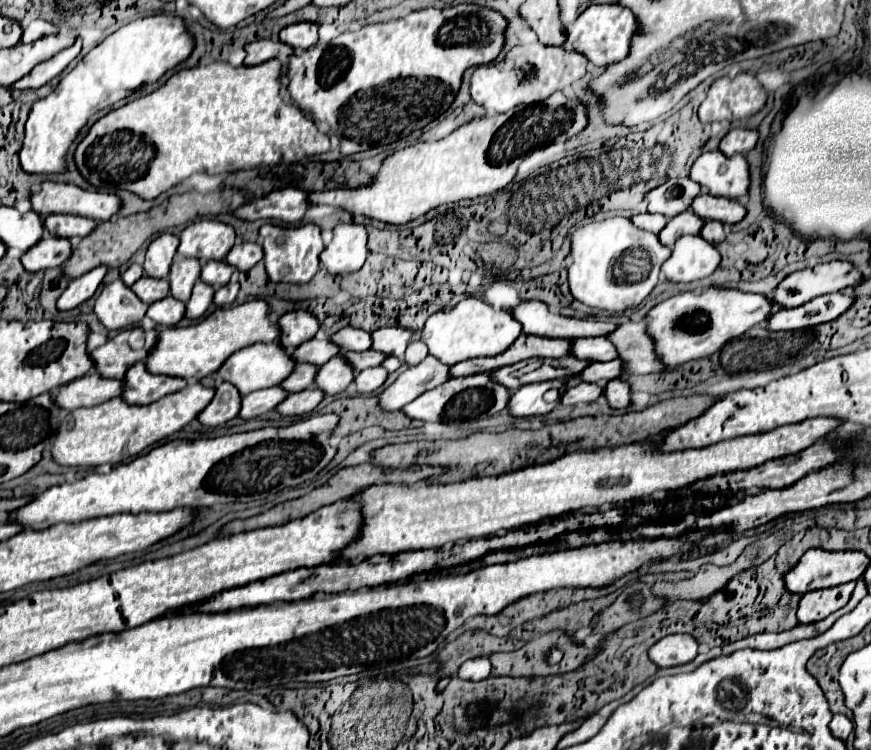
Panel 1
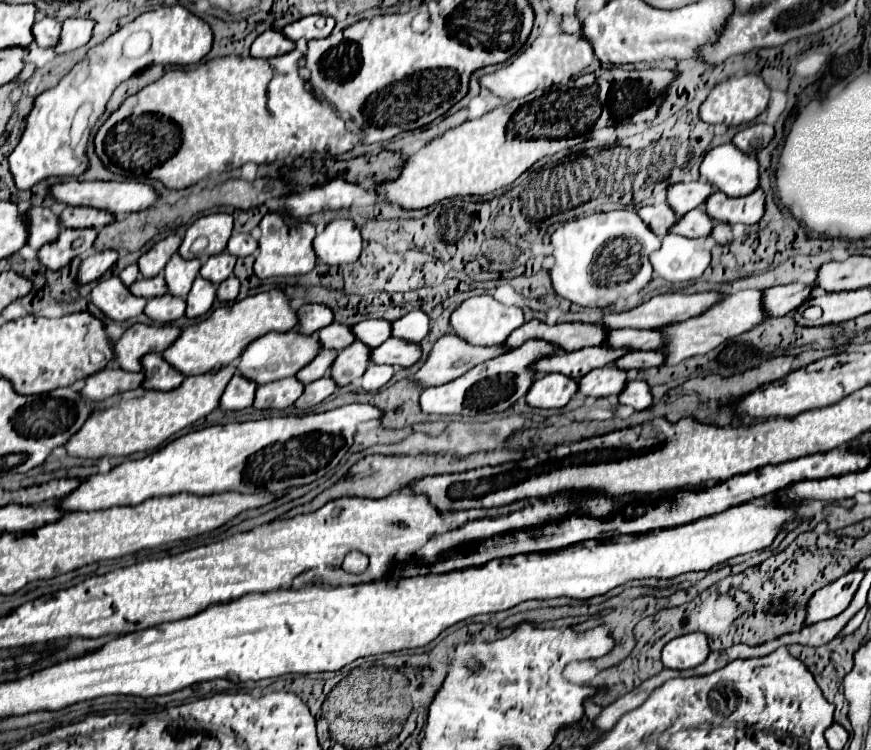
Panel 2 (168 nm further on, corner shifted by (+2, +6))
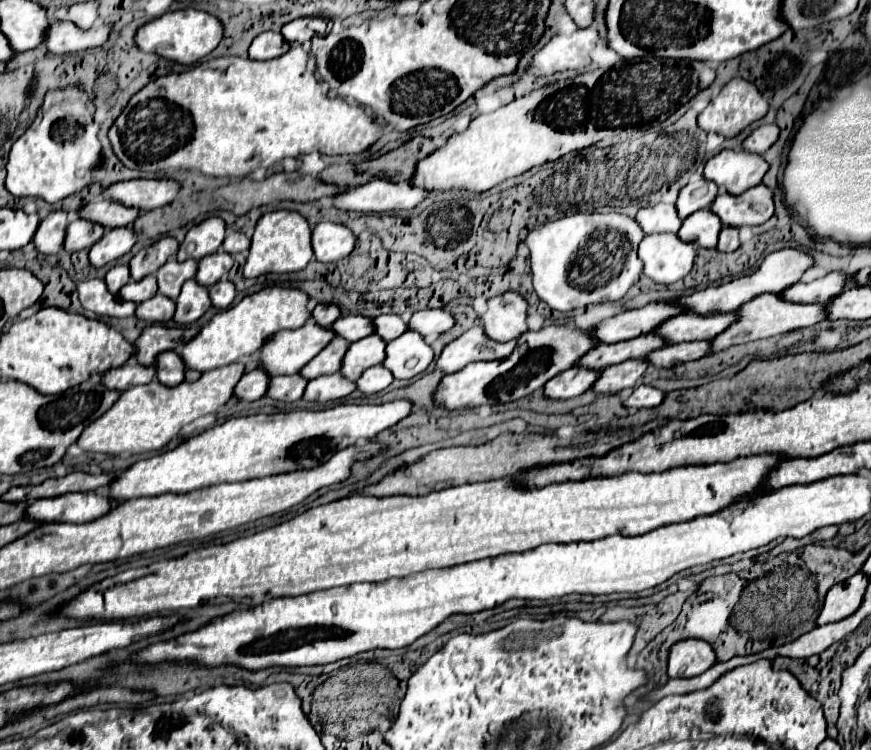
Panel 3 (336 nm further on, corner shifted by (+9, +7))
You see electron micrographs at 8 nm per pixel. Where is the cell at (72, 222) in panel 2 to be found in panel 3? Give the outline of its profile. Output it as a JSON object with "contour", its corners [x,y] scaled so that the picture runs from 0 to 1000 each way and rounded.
{"contour":[[[116,265],[116,268],[107,268],[100,271],[93,279],[93,289],[109,295],[118,303],[146,303],[150,300],[160,287],[160,279],[155,276],[146,276],[141,271],[134,271],[130,265]]]}

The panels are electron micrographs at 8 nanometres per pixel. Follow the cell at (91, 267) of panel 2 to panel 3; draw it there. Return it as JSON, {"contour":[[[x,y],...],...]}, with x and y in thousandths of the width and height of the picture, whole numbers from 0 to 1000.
{"contour":[[[134,303],[125,305],[102,335],[102,348],[109,356],[118,356],[121,351],[141,343],[153,332],[153,327],[160,321],[160,313],[153,308],[153,303]]]}

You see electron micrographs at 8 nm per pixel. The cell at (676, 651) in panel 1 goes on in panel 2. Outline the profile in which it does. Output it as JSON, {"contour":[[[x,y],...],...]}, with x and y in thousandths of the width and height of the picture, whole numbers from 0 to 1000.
{"contour":[[[806,843],[785,845],[769,853],[760,864],[760,885],[765,891],[778,891],[778,893],[799,891],[804,883],[808,883],[813,869],[815,869],[813,853]]]}

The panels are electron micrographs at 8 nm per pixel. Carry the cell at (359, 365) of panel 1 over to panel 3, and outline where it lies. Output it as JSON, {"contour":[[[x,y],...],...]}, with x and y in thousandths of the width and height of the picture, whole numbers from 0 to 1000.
{"contour":[[[470,441],[456,449],[456,455],[444,457],[444,476],[440,487],[454,505],[472,505],[486,497],[495,487],[497,476],[499,471],[486,449],[479,441]]]}

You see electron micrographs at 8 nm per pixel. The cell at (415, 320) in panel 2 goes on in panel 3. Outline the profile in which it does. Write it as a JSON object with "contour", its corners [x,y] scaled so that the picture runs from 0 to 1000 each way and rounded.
{"contour":[[[488,412],[488,415],[479,415],[474,417],[472,428],[470,428],[470,436],[481,441],[483,447],[504,447],[504,444],[511,444],[515,441],[518,436],[522,433],[522,425],[515,415],[511,412]]]}

